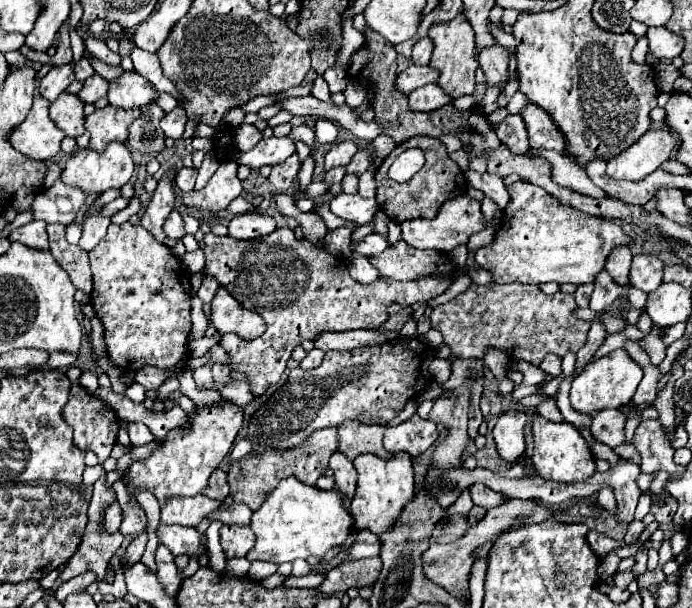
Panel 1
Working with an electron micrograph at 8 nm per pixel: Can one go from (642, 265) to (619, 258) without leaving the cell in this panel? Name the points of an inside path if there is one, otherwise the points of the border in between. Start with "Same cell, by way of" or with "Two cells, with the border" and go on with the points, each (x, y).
Two cells, with the border (631, 287), (631, 285), (629, 284), (629, 270), (632, 266), (633, 257)

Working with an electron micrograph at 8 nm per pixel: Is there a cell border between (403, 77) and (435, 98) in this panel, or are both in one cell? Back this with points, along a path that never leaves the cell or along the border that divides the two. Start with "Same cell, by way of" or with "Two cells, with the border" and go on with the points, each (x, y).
Two cells, with the border (408, 96), (415, 89), (423, 87), (424, 85), (437, 83)

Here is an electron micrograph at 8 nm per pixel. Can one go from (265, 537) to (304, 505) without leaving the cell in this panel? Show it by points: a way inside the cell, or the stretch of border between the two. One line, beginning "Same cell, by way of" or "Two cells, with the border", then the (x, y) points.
Same cell, by way of (268, 534), (290, 528)

